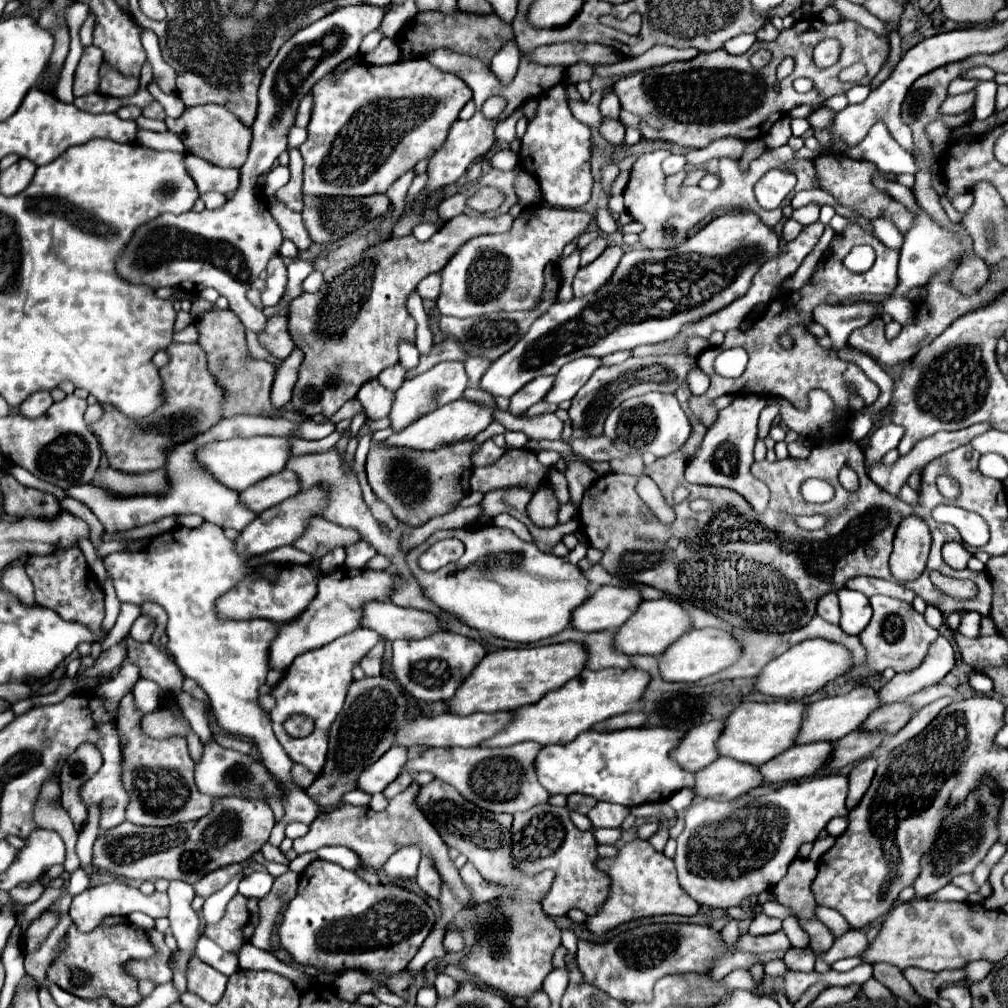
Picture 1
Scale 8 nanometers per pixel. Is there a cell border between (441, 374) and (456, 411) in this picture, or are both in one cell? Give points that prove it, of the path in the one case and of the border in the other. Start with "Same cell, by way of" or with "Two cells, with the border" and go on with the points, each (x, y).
Two cells, with the border (396, 431), (403, 430), (403, 428), (412, 424), (421, 416), (430, 414), (437, 410), (437, 408), (442, 408), (445, 404), (450, 404), (463, 397)

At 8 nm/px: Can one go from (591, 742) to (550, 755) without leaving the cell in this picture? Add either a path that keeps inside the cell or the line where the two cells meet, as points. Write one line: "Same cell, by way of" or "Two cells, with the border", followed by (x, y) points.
Same cell, by way of (556, 751)

